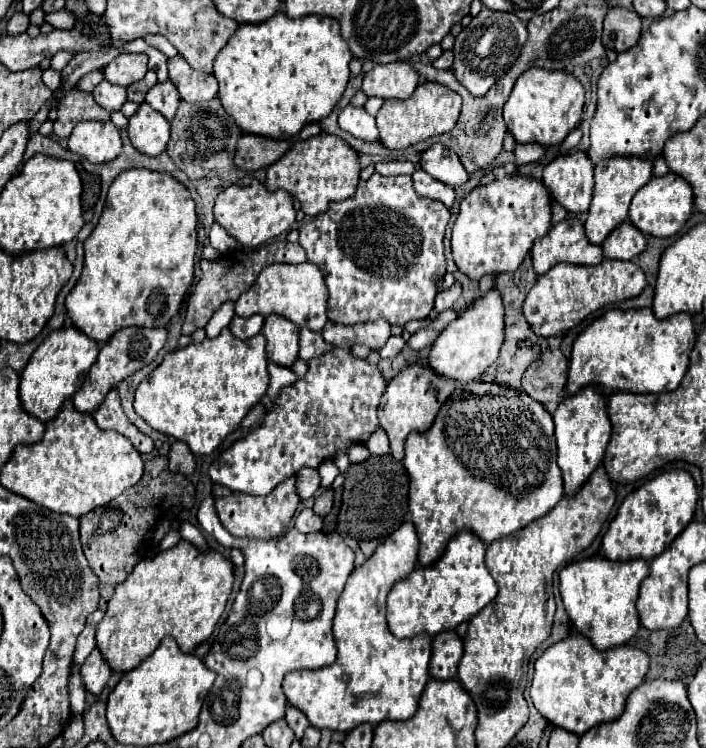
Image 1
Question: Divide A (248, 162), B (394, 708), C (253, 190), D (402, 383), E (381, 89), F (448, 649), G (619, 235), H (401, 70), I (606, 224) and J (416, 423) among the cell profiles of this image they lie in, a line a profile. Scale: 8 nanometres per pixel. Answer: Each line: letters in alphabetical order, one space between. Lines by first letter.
A
B
C
D J
E H
F
G
I

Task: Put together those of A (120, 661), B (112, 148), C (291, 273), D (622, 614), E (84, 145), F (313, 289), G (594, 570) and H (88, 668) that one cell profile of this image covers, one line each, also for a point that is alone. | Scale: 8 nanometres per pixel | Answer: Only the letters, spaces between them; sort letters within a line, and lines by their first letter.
A
B E
C F
D G
H

